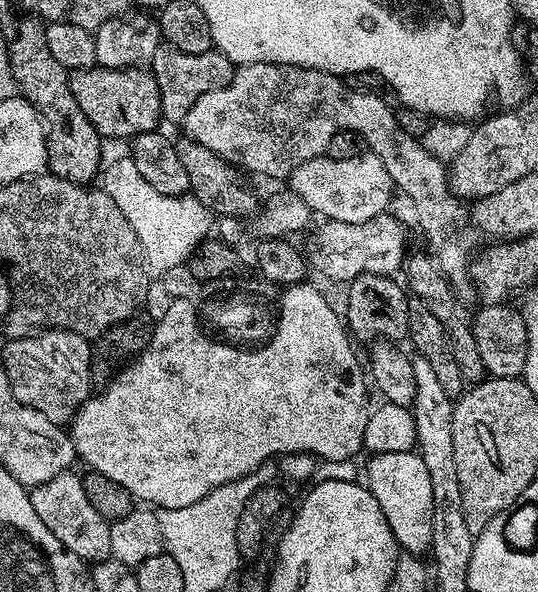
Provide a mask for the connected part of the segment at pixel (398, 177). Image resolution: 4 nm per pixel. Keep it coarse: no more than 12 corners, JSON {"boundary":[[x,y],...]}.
{"boundary":[[249,62],[181,123],[286,179],[352,130],[407,193],[430,249],[469,274],[448,167],[385,99],[304,66]]}

